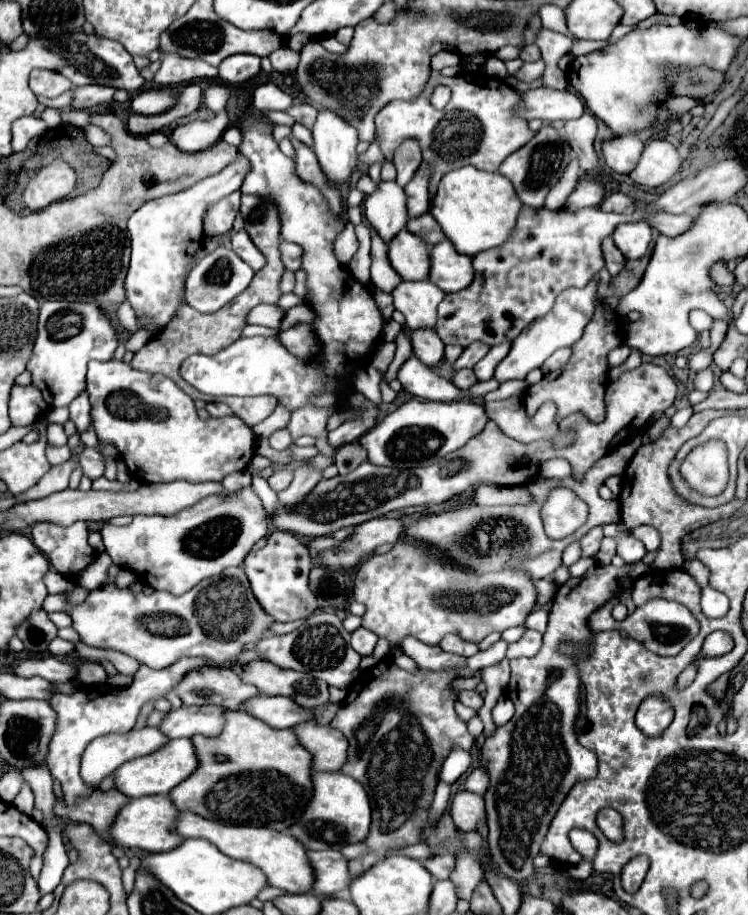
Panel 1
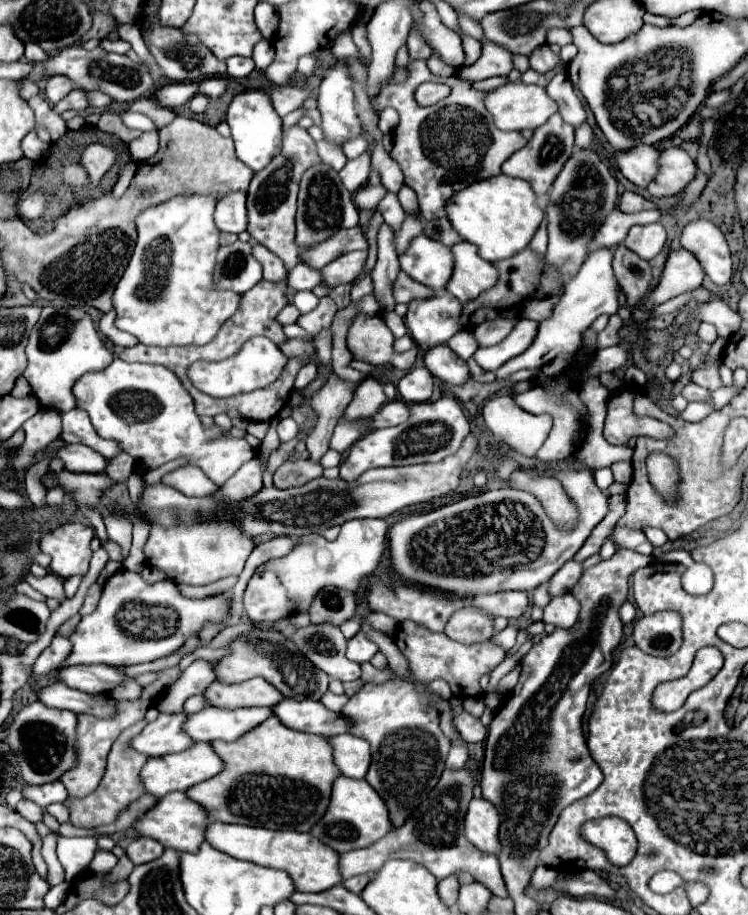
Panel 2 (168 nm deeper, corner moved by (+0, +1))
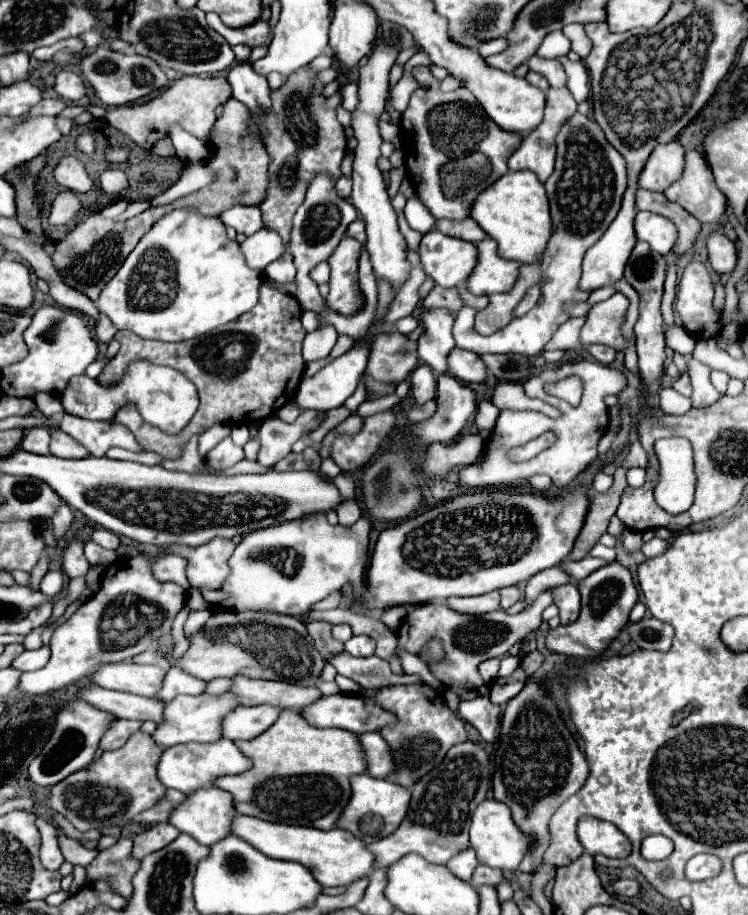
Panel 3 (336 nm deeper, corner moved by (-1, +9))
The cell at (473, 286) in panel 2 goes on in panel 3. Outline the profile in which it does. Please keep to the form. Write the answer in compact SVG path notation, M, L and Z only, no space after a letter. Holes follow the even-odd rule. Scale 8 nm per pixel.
M490 237L474 245L478 245L478 265L474 267L474 273L470 273L470 277L466 279L464 287L476 297L508 291L518 277L520 263L498 257L496 241Z

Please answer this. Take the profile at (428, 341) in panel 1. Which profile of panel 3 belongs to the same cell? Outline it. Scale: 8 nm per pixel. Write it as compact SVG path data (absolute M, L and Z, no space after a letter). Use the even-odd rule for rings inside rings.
M454 347L450 351L450 357L446 357L446 361L450 365L450 375L454 375L464 383L480 383L486 379L486 365L472 351Z

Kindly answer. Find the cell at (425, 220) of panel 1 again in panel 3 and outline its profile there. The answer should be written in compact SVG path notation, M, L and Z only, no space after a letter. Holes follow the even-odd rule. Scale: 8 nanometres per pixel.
M466 217L466 221L436 221L436 229L446 233L448 237L458 237L464 241L480 241L486 237L486 233L478 227L478 223L470 217Z

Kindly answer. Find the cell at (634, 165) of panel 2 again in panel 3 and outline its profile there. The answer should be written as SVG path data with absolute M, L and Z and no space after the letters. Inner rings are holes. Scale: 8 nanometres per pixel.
M678 141L656 145L646 165L642 167L638 185L650 191L664 191L680 177L684 167L684 151L686 149Z

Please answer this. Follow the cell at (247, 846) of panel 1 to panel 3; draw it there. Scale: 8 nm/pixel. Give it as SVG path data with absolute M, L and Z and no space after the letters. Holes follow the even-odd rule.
M236 815L232 819L232 835L244 839L254 849L258 849L260 853L272 859L286 859L286 861L296 861L296 863L306 865L322 887L350 885L352 881L368 875L368 871L372 869L372 861L374 861L366 845L344 829L322 831L322 829L312 829L312 827L270 823L270 821L262 821L258 817L248 817L248 815Z

